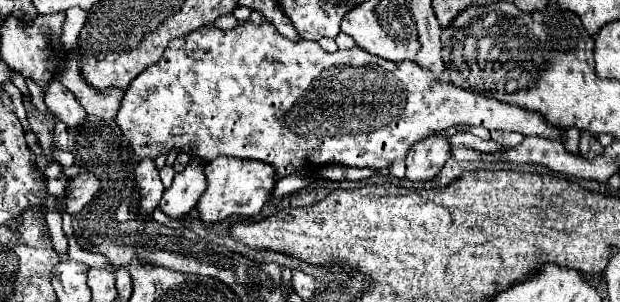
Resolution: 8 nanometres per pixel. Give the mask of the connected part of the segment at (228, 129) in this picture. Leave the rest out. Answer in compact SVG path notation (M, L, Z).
M242 22L238 24L234 30L218 30L216 26L204 26L194 30L192 34L188 34L186 38L176 38L174 42L170 42L162 54L162 58L148 66L126 90L120 110L116 114L116 122L128 142L128 146L134 152L136 162L142 162L144 158L156 160L160 154L168 154L172 150L176 152L186 152L192 158L204 160L204 162L212 162L216 156L236 156L236 158L246 158L246 160L260 160L266 162L270 166L274 166L276 170L276 178L284 178L292 172L308 170L310 166L324 166L324 164L342 164L342 166L356 166L356 168L374 168L374 170L384 170L392 164L392 160L396 158L404 158L406 152L420 140L424 140L430 134L438 134L444 132L450 126L456 124L468 124L468 126L482 126L486 130L512 130L512 132L522 132L524 136L530 134L542 134L546 138L558 138L562 140L562 130L554 130L552 126L546 126L544 118L538 118L538 114L530 112L530 110L522 110L518 106L510 106L492 98L486 98L482 94L474 94L470 90L464 90L452 82L446 80L438 80L438 88L436 88L436 80L434 74L422 66L418 66L416 62L386 62L378 56L366 54L362 48L352 48L352 50L338 50L334 54L328 54L320 48L318 42L290 42L288 38L280 36L280 32L270 24L270 22L262 22L262 24L252 24Z

